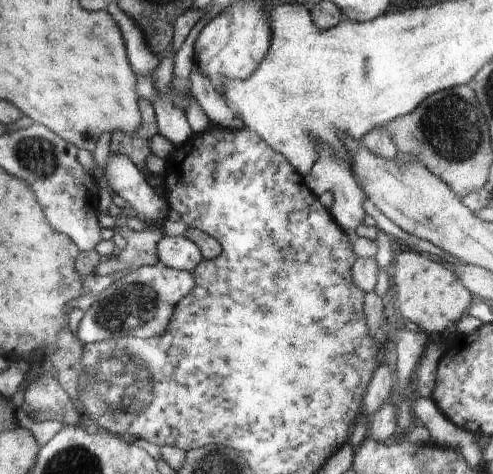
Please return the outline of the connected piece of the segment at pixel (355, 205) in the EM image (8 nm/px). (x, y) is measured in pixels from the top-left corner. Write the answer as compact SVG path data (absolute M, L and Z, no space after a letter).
M321 145L321 154L315 166L304 176L304 183L309 190L320 197L323 193L330 191L334 195L334 204L328 210L337 226L342 230L356 229L363 224L365 212L362 203L366 200L363 188L352 170L351 162L342 161L335 156L335 149Z

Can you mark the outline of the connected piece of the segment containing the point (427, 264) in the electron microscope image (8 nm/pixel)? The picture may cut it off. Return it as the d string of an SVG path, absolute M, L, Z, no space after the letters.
M395 252L394 284L398 297L398 314L402 322L411 321L426 334L442 334L453 323L458 323L469 308L472 294L457 280L449 265L428 254Z

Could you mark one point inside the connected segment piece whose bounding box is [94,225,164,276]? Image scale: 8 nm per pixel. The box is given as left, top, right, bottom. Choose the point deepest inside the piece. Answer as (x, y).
(141, 247)

